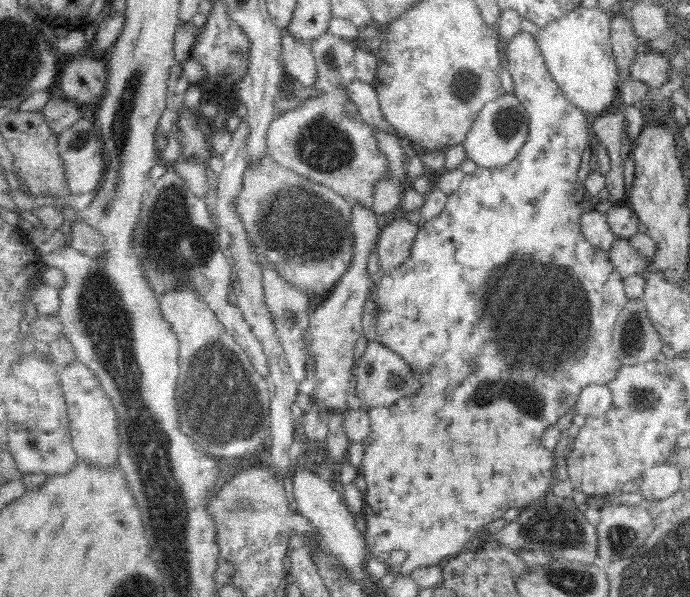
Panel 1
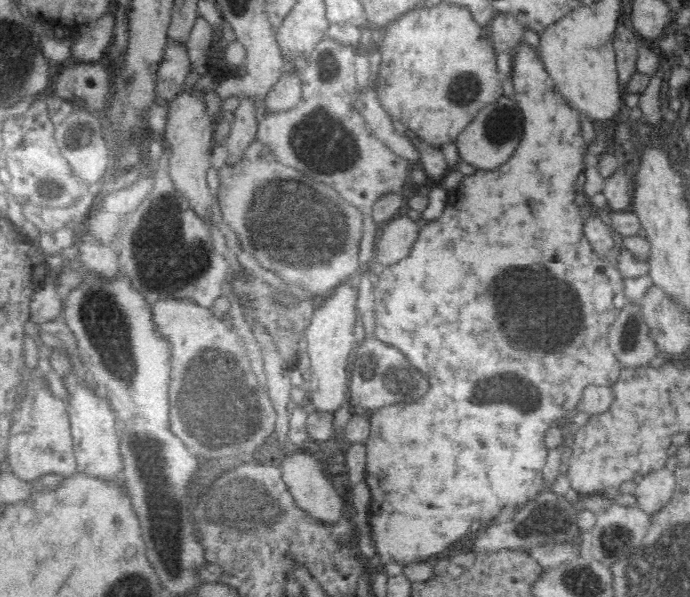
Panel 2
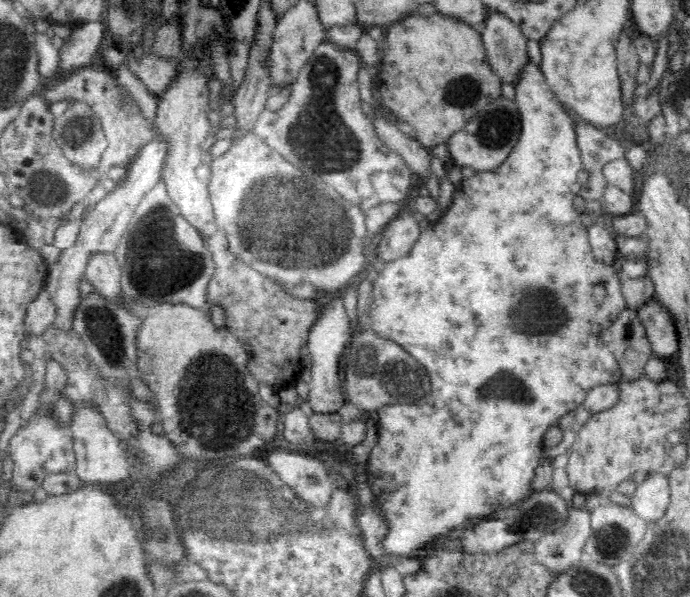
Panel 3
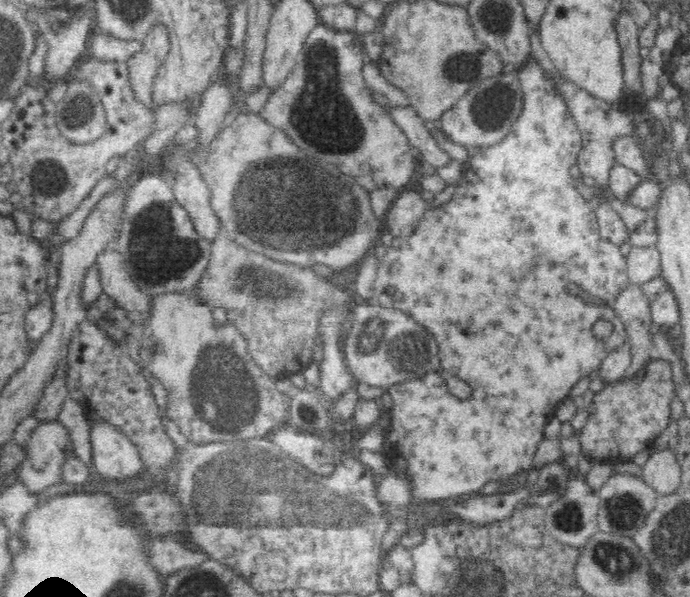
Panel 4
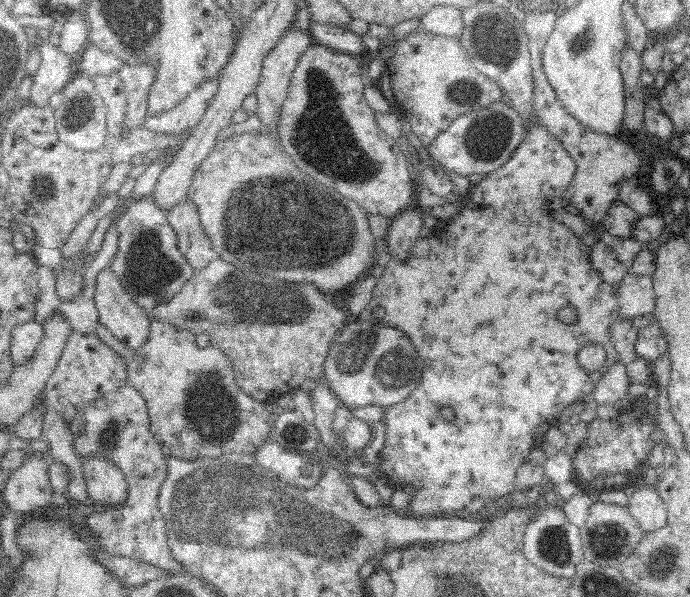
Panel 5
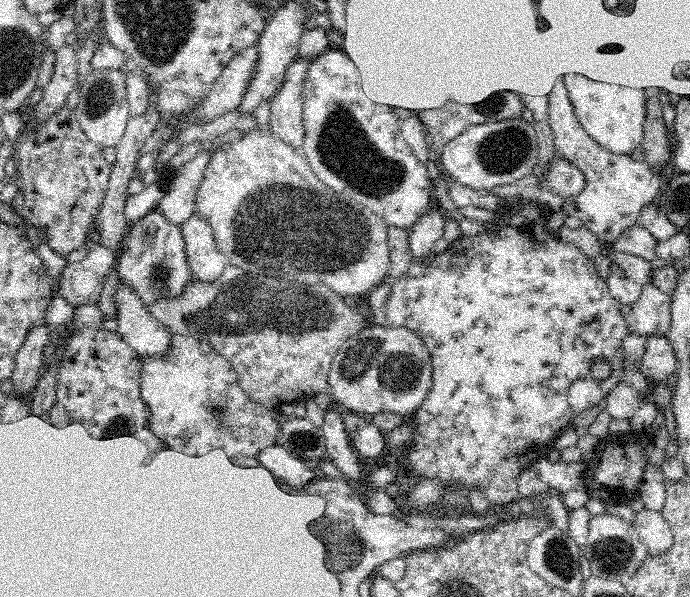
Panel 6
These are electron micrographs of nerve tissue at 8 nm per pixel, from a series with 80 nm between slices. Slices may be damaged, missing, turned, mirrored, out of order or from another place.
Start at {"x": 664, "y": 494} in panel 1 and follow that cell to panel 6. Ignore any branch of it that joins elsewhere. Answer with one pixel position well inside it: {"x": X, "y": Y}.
{"x": 658, "y": 536}

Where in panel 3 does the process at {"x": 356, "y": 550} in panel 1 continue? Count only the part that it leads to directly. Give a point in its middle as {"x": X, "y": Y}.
{"x": 307, "y": 478}

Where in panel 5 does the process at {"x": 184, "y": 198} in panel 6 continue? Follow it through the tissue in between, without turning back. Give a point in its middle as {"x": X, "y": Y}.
{"x": 240, "y": 78}

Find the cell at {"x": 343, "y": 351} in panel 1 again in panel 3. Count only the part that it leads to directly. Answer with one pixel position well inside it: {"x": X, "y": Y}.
{"x": 331, "y": 334}

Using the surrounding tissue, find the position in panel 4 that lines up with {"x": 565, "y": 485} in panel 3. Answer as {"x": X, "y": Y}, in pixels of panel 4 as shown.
{"x": 578, "y": 457}

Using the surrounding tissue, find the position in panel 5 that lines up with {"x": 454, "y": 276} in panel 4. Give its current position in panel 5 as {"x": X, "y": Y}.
{"x": 447, "y": 300}

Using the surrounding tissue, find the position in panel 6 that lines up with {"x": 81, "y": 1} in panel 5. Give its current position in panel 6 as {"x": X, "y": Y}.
{"x": 104, "y": 0}

